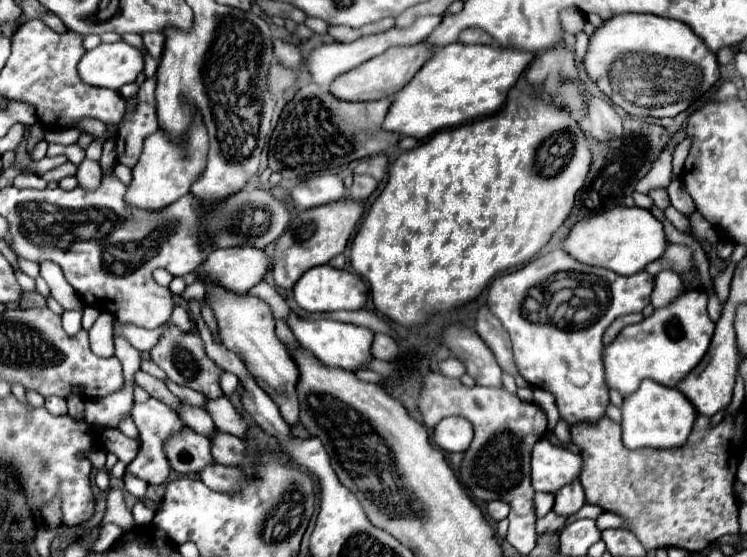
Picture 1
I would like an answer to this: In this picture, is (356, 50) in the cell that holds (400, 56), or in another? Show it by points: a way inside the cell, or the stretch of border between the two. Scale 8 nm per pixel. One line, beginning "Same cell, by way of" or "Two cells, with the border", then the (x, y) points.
Two cells, with the border (328, 88), (339, 75), (348, 73), (351, 69), (355, 69), (355, 67), (384, 53), (391, 47), (414, 45), (425, 41)

